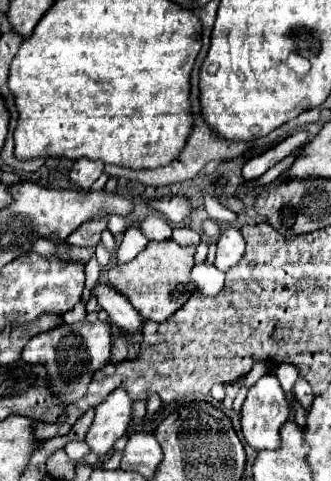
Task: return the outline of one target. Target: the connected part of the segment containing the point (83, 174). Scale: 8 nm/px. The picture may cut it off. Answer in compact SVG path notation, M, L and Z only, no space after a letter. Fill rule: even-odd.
M78 159L78 161L74 163L74 167L70 169L70 181L72 181L76 187L88 191L90 185L102 175L102 171L104 171L104 163L102 163L102 161Z

